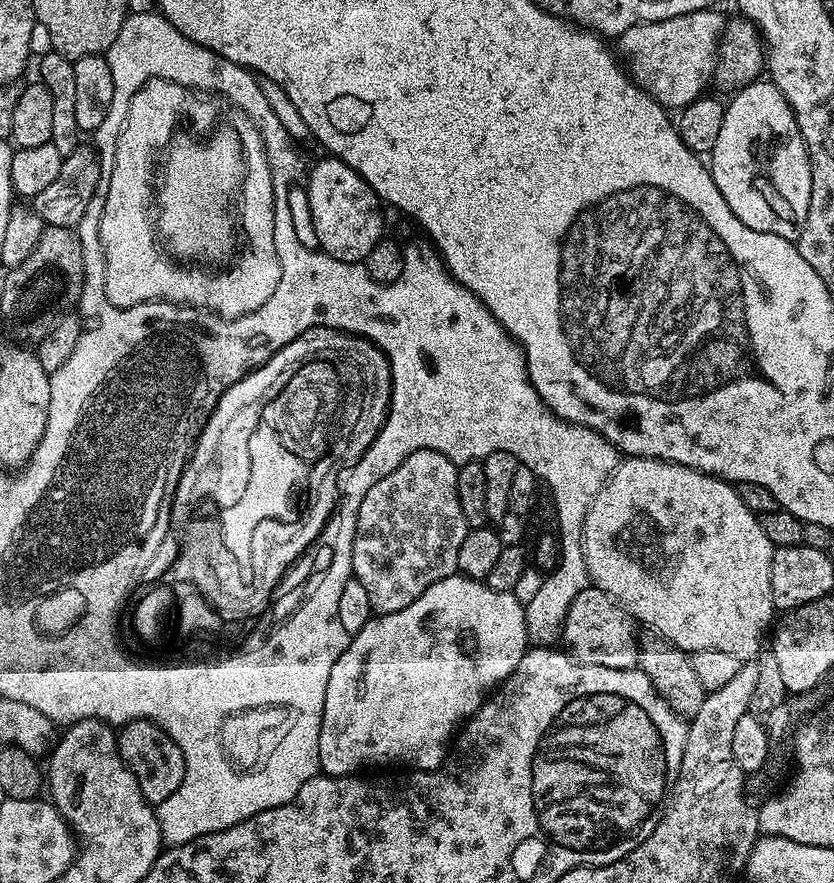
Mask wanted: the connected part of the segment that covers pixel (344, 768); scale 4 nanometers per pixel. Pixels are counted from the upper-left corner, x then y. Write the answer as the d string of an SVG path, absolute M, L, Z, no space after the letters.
M457 574L442 578L442 582L434 582L434 586L426 590L426 594L422 594L414 602L410 602L410 606L394 614L373 615L368 624L362 626L362 630L349 639L348 648L338 658L338 662L334 662L334 670L330 670L330 682L326 682L322 730L318 734L320 772L326 776L351 776L364 770L360 768L366 767L367 764L384 764L387 760L397 760L398 763L405 764L408 767L405 769L408 770L435 772L445 763L444 750L446 754L446 745L453 739L458 726L463 725L468 717L478 711L486 699L486 693L503 684L506 677L518 666L518 662L522 662L522 658L528 653L530 641L524 609L525 605L516 594L490 590L487 583L469 580L468 577Z

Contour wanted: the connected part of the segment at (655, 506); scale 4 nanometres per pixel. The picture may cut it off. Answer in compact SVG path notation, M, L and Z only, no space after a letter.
M633 456L617 464L615 472L602 486L592 505L588 507L582 530L582 554L586 558L589 581L612 597L617 604L623 606L629 616L635 618L641 625L649 624L656 631L653 633L663 638L673 648L681 648L689 654L698 650L723 650L726 654L734 654L742 662L751 661L761 651L760 643L763 642L764 635L766 640L770 625L773 623L774 605L770 590L773 551L770 538L766 538L766 530L762 530L760 525L760 516L752 512L746 506L746 502L742 502L739 491L729 481L700 472L696 468L674 464L670 460L651 460L645 456Z

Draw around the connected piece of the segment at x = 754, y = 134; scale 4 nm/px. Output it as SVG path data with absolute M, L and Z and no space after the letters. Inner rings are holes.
M760 78L746 85L727 101L722 130L710 153L710 171L722 198L726 198L726 206L730 206L750 230L778 234L778 238L793 242L800 237L806 222L806 210L810 206L812 163L790 102L786 102L784 95L767 79Z

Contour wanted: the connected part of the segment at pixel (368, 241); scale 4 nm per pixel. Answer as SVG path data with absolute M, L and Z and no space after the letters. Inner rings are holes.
M331 154L323 158L325 160L313 166L306 181L310 214L314 214L314 230L318 230L320 248L345 264L363 261L382 238L376 232L376 216L382 211L382 201L349 164Z

